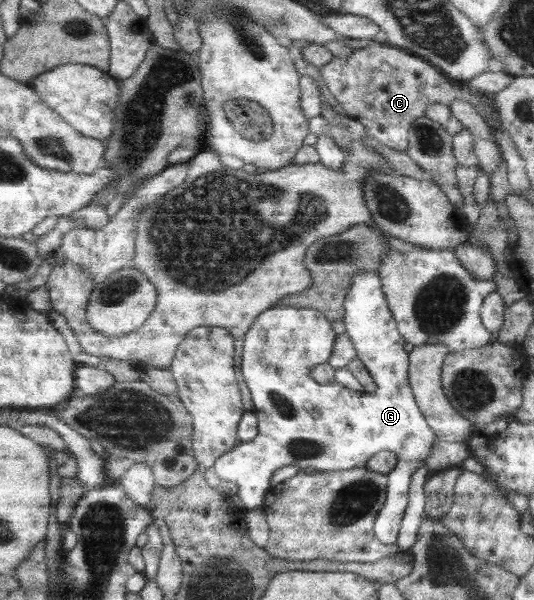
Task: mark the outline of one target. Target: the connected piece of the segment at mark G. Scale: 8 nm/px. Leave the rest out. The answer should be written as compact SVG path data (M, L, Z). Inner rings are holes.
M359 270L351 279L351 287L349 287L345 301L345 315L342 321L346 325L346 334L352 339L353 347L358 353L358 358L364 363L364 366L368 369L368 372L373 376L375 383L377 384L377 389L374 392L366 393L358 392L348 387L343 387L338 381L329 382L329 384L319 384L317 381L313 380L309 376L309 371L313 366L319 365L319 363L327 363L328 359L331 357L334 343L336 340L335 330L331 327L331 322L320 312L315 309L301 308L301 307L289 307L275 305L268 310L262 311L261 314L255 318L252 326L247 330L244 337L244 346L242 351L241 359L241 371L242 377L250 389L250 394L253 402L253 412L254 416L258 419L258 434L247 443L240 442L233 449L226 451L223 455L220 455L213 466L213 471L218 475L222 482L233 482L237 485L237 495L241 498L241 502L246 507L246 510L253 510L255 507L263 507L263 501L265 500L265 495L267 494L269 487L269 479L275 475L277 469L281 467L287 467L287 465L295 465L295 467L301 467L302 470L308 471L345 471L357 467L366 467L366 461L373 456L378 451L393 451L397 456L396 466L388 473L389 483L387 483L387 497L385 505L381 506L381 511L379 511L378 517L374 522L374 534L375 537L384 545L395 545L398 534L402 525L403 515L408 503L408 492L409 485L411 482L412 475L416 473L420 465L426 463L426 457L431 451L432 445L436 440L436 435L434 431L427 425L426 419L423 417L417 402L415 401L409 380L408 380L408 352L403 348L405 343L403 336L399 333L396 326L395 318L389 309L387 300L385 299L385 294L383 293L381 286L381 279L378 274L372 272L371 270Z

